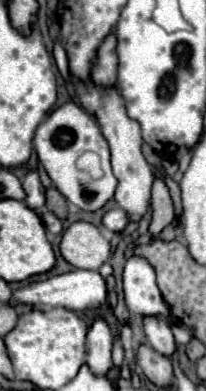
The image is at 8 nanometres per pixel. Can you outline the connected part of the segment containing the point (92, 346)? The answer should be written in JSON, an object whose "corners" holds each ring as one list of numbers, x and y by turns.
{"corners":[[96,316,86,332,86,364,94,374,108,374,112,366,112,332,102,316]]}

